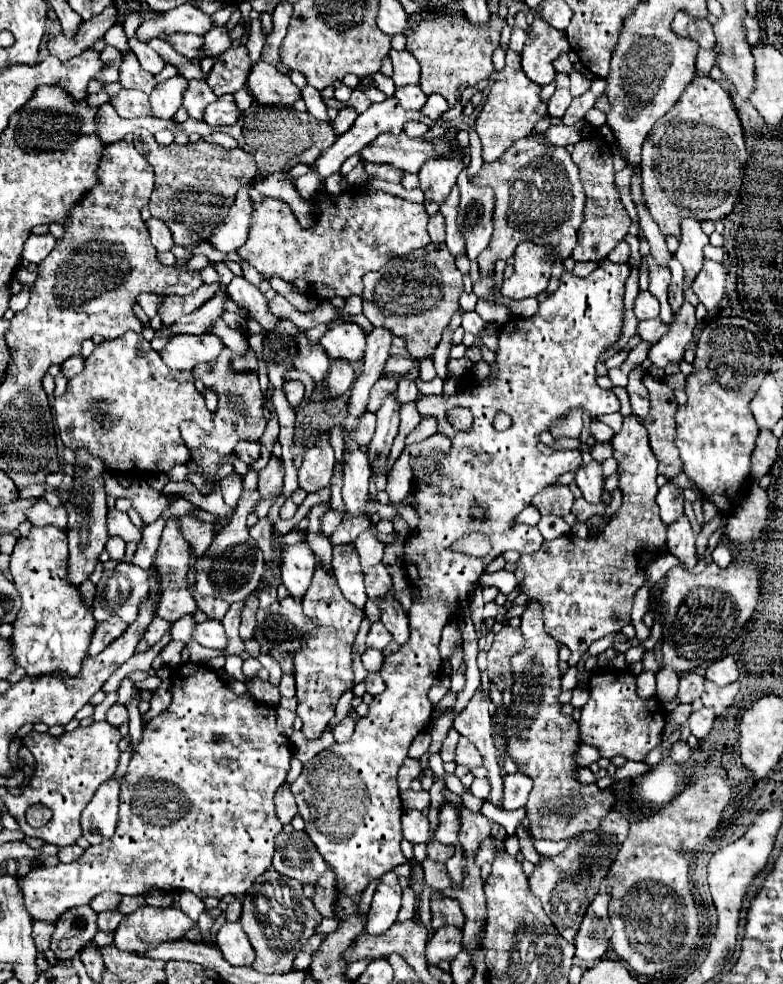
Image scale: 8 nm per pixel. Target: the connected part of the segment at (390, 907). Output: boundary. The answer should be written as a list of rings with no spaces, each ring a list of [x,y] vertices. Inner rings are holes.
[[[386,872],[380,878],[380,884],[376,888],[368,918],[366,918],[366,934],[370,936],[380,936],[384,934],[398,916],[400,910],[400,894],[402,888],[398,884],[398,878],[392,872]]]

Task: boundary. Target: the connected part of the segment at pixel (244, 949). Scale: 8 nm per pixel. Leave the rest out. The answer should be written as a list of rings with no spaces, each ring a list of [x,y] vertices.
[[[240,922],[222,924],[216,936],[216,942],[220,946],[222,956],[232,966],[250,966],[254,962],[254,948],[250,946]]]

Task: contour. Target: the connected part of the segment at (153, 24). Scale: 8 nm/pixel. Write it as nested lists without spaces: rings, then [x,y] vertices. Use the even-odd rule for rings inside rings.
[[[182,4],[176,6],[168,12],[160,12],[158,18],[146,20],[140,24],[136,30],[136,38],[144,44],[148,44],[152,38],[158,38],[160,34],[178,34],[178,32],[190,32],[190,34],[200,34],[204,36],[210,30],[210,16],[194,8],[192,4]]]

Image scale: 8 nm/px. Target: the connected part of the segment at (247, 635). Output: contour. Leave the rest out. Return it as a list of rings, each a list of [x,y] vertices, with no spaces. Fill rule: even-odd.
[[[246,602],[246,610],[242,610],[242,624],[240,624],[242,642],[248,642],[248,640],[254,638],[256,610],[258,610],[258,602]]]

